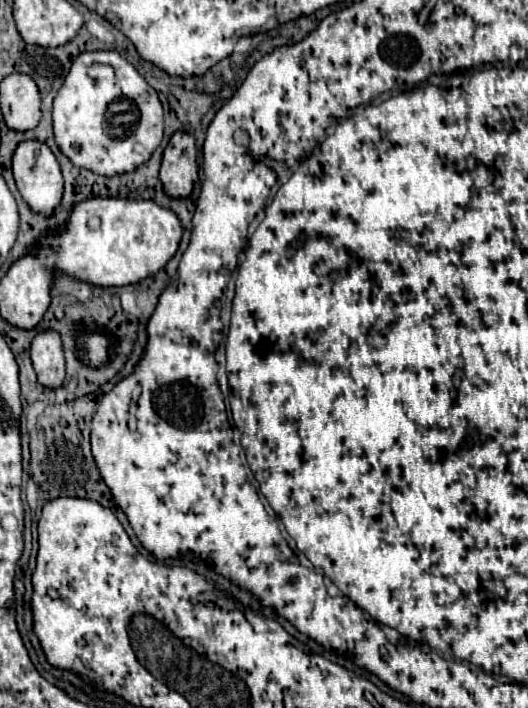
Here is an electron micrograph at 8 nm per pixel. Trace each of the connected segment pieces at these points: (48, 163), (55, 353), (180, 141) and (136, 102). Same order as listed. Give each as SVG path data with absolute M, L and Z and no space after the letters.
M24 140L18 144L14 156L12 156L12 172L14 172L14 180L16 186L24 198L24 202L40 214L50 216L56 208L56 204L60 204L60 196L62 196L62 172L60 172L60 164L54 156L54 152L40 140Z
M44 330L36 334L30 352L40 384L46 388L58 388L66 376L66 360L60 334L56 330Z
M174 132L162 158L160 180L172 198L188 198L198 180L196 140L188 132Z
M96 50L82 52L64 78L62 88L54 98L54 136L60 150L80 168L88 168L102 176L114 176L120 172L130 172L148 160L148 156L160 146L164 136L164 114L162 102L156 90L136 72L136 68L124 60L116 50Z

